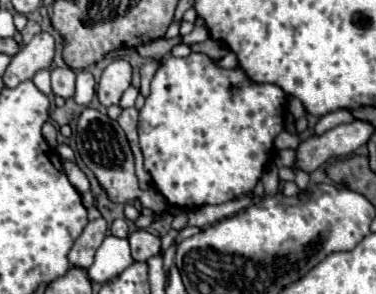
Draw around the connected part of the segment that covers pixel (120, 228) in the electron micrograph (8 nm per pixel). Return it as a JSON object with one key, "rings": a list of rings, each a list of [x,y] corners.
{"rings":[[[115,219],[115,221],[111,223],[109,231],[111,231],[111,235],[115,235],[115,237],[119,237],[119,239],[127,239],[127,235],[129,235],[127,221],[125,221],[125,219]]]}

